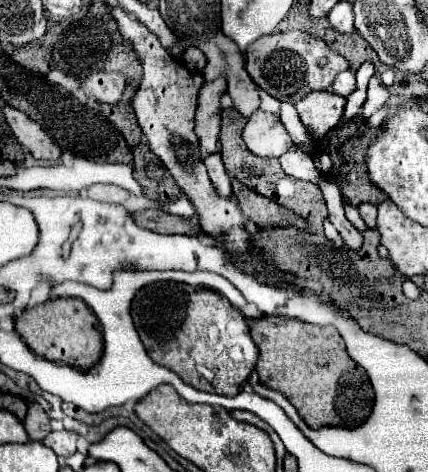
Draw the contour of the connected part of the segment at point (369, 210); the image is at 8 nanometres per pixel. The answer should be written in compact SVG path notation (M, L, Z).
M362 203L362 205L358 207L358 211L360 211L360 217L364 219L366 227L368 227L368 229L374 229L374 227L376 227L376 205L372 205L372 203Z

